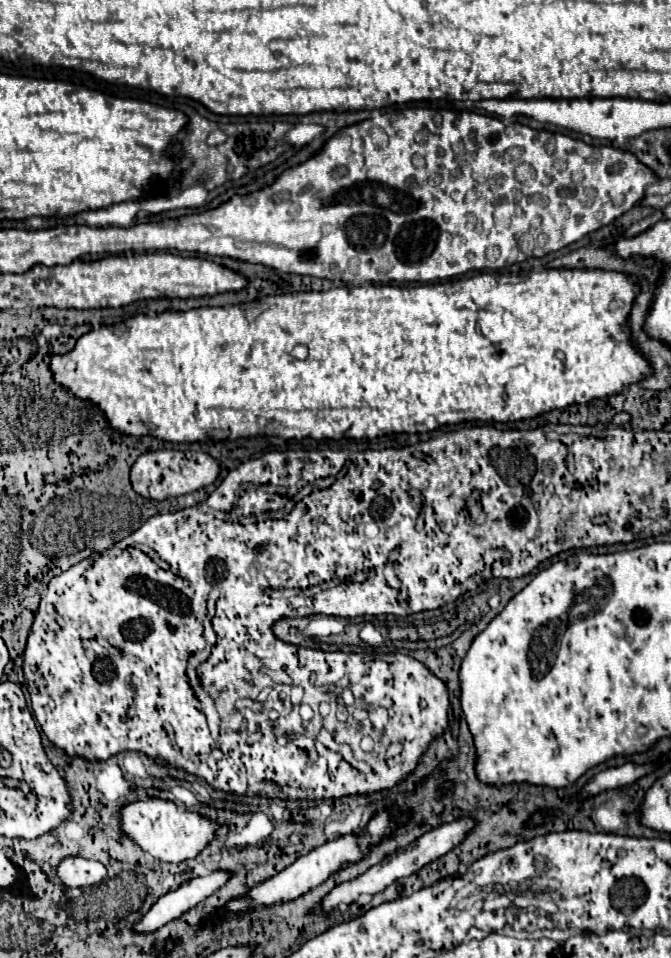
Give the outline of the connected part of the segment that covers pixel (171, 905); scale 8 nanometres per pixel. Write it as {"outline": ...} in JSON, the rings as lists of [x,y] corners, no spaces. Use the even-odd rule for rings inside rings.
{"outline":[[[212,872],[208,876],[192,878],[190,882],[182,884],[180,888],[168,892],[136,924],[136,930],[138,932],[154,932],[160,926],[168,924],[170,920],[182,916],[184,912],[194,908],[198,902],[202,902],[204,898],[214,894],[228,880],[228,876],[230,876],[228,872]]]}

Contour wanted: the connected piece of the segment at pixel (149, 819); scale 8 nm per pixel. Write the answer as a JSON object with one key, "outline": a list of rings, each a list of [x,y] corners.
{"outline":[[[150,798],[122,808],[122,830],[150,856],[166,862],[182,862],[194,858],[212,840],[216,824],[192,812],[178,812],[174,802]]]}

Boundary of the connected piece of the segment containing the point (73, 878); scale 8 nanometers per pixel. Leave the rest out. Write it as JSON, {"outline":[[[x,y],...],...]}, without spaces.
{"outline":[[[66,858],[58,866],[58,876],[68,888],[84,888],[98,884],[106,876],[106,868],[96,860]]]}

